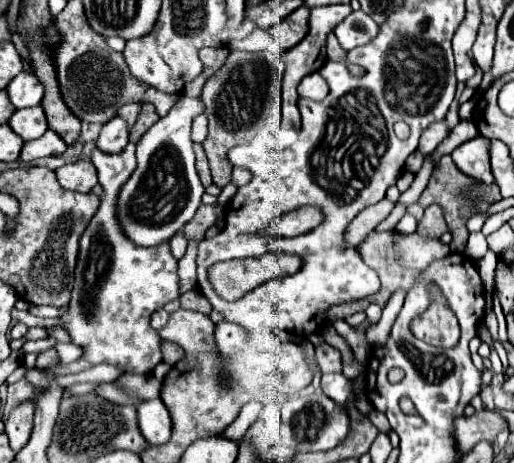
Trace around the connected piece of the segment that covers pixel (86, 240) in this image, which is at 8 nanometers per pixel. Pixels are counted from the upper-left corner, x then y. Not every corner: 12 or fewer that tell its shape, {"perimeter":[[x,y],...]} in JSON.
{"perimeter":[[135,145],[91,163],[101,207],[81,237],[69,313],[93,365],[147,375],[151,315],[179,297],[169,243],[137,247],[115,219]]}

